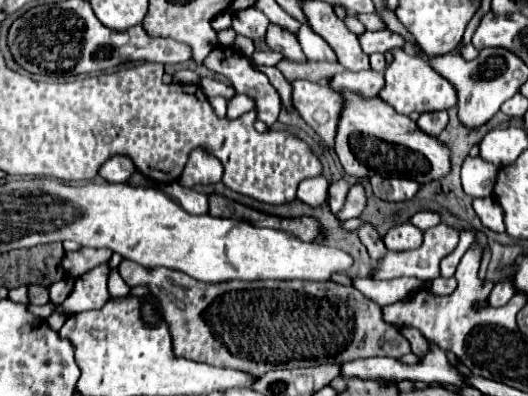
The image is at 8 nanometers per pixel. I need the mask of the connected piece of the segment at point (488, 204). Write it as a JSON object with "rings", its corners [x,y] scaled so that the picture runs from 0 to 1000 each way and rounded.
{"rings":[[[902,500],[898,505],[898,530],[909,545],[913,566],[924,571],[936,586],[955,586],[955,545],[943,505],[928,500]]]}

